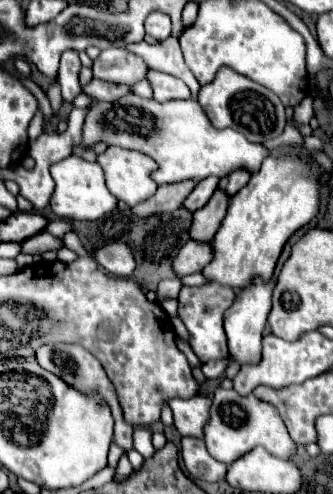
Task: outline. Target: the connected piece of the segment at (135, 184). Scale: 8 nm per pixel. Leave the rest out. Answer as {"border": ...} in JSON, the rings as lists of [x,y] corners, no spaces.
{"border":[[[110,146],[98,156],[98,164],[106,174],[106,186],[112,196],[126,202],[130,208],[152,196],[158,188],[150,178],[150,170],[154,170],[156,164],[142,152]]]}

